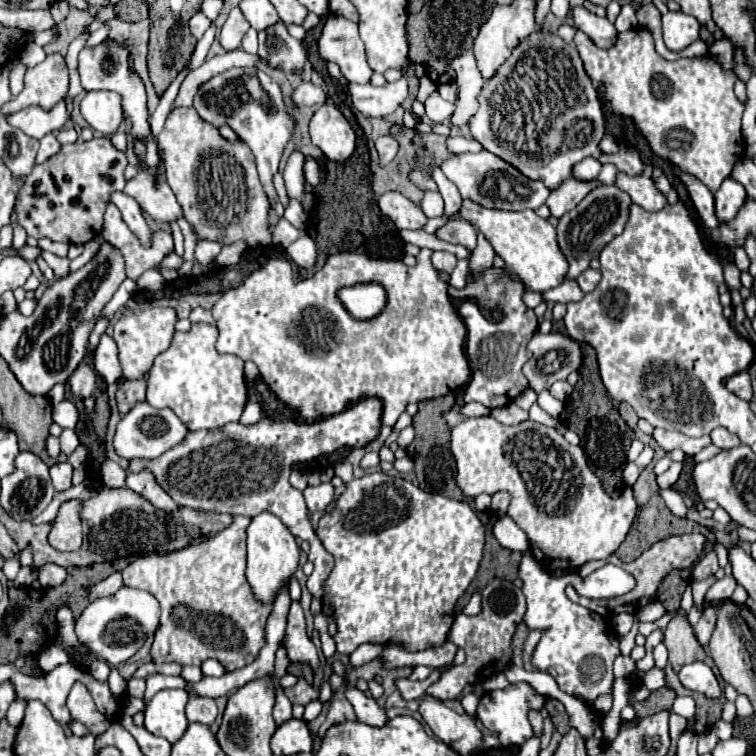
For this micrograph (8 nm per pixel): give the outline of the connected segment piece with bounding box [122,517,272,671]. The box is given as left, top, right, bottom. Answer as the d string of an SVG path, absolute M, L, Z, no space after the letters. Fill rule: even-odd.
M236 517L230 527L216 533L212 539L208 539L208 543L188 545L180 551L172 551L168 557L140 557L122 571L124 585L146 589L160 601L162 617L152 645L152 659L156 663L178 661L182 665L200 665L210 657L218 659L228 671L236 671L256 659L260 647L266 643L264 627L272 605L258 605L244 577L248 525L250 517Z

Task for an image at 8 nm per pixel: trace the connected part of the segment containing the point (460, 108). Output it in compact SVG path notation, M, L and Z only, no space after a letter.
M472 49L450 59L448 65L456 71L456 83L458 83L458 103L456 103L456 111L452 115L452 123L456 127L462 127L474 115L474 109L478 109L476 97L484 85L484 77L478 69Z

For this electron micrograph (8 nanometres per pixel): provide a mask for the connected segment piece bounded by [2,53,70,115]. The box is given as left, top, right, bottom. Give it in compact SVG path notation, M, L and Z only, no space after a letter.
M60 53L48 55L42 63L26 71L26 87L10 103L2 107L4 115L10 115L28 105L40 105L44 111L50 111L60 103L68 93L68 67Z

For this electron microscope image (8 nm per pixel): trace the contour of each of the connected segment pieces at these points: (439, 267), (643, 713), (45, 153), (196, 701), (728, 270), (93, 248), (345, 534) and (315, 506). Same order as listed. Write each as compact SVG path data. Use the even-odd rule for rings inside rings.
M434 251L432 253L432 265L436 271L444 271L444 273L450 273L456 265L456 257L448 251Z
M662 687L662 689L656 689L650 693L650 697L646 701L640 701L640 703L634 703L634 711L636 711L636 717L642 719L642 717L648 717L648 715L654 715L658 711L664 711L664 709L670 709L672 703L674 703L674 697L676 693L668 687Z
M50 133L50 135L42 137L42 139L40 139L40 149L38 149L36 163L46 161L46 159L48 159L48 157L52 157L54 153L58 153L58 149L60 149L60 143L58 143L58 139L54 137L54 133Z
M190 697L188 705L186 705L186 717L190 723L204 723L210 727L214 723L216 715L218 715L218 709L216 709L214 699Z
M726 261L724 263L724 279L728 283L728 287L736 287L740 289L740 269L734 265L734 261Z
M96 237L96 239L88 241L88 243L84 245L84 253L82 253L80 257L76 257L74 261L70 261L70 269L72 269L72 271L78 271L82 265L86 265L86 263L98 253L100 245L102 245L102 237Z
M372 473L346 483L346 491L318 525L316 535L334 555L334 569L324 581L324 601L334 609L338 653L350 655L362 643L402 645L408 651L440 647L454 623L454 605L476 577L484 547L484 525L468 503L432 495L400 477Z
M320 483L318 487L304 489L304 497L310 511L324 511L334 499L334 487L332 483Z

